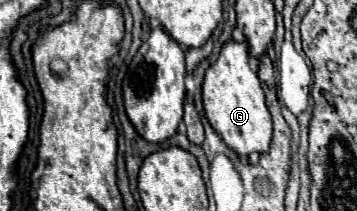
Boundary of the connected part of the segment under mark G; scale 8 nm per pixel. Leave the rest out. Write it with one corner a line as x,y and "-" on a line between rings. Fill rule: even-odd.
246,42
224,44
216,64
212,64
206,70
202,84
202,98
204,98
204,114
210,126
232,152
236,152
238,156
268,152
272,138
272,118
266,108
260,80
250,68

